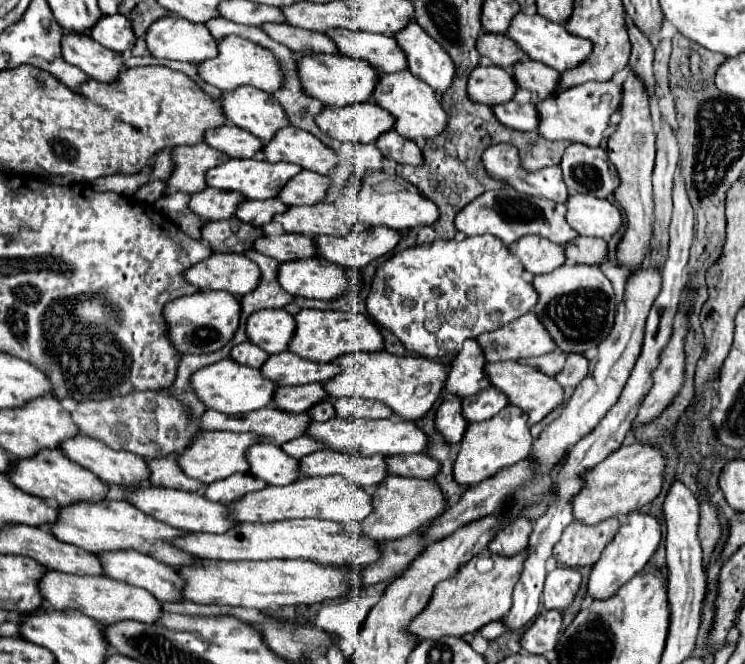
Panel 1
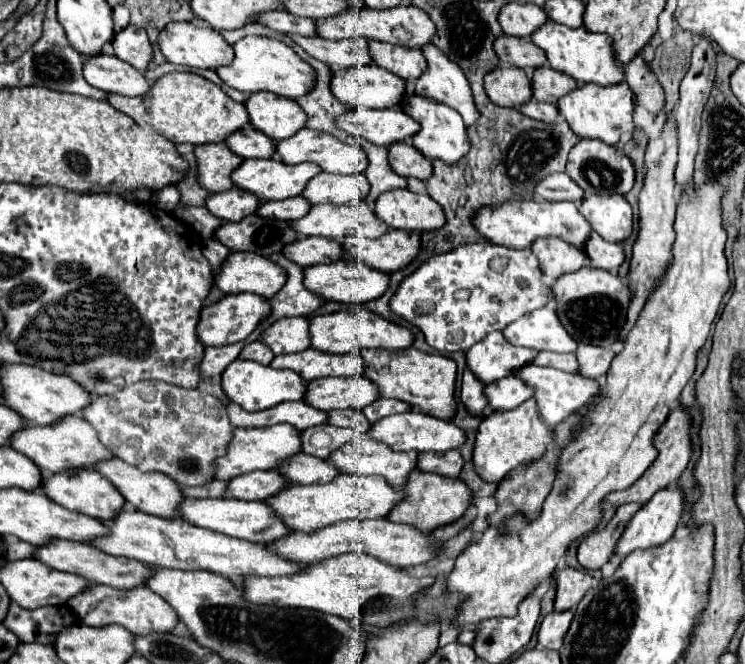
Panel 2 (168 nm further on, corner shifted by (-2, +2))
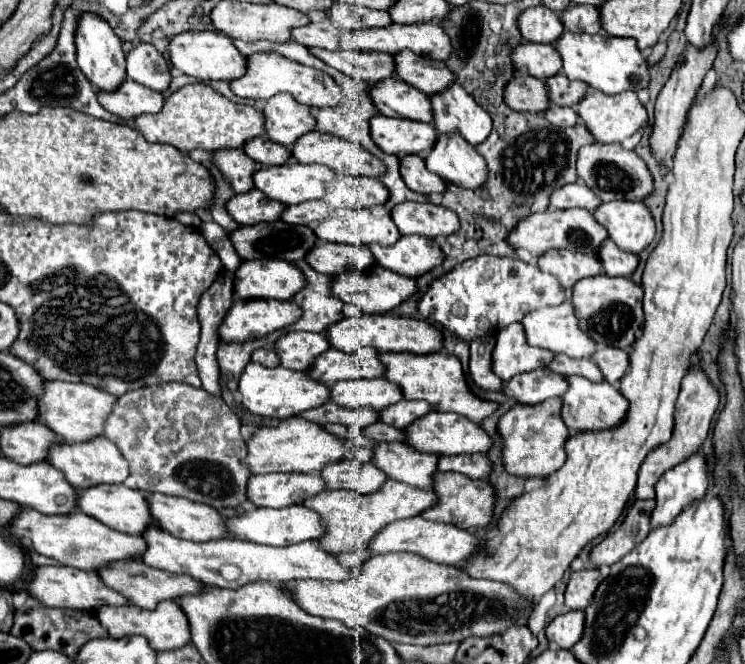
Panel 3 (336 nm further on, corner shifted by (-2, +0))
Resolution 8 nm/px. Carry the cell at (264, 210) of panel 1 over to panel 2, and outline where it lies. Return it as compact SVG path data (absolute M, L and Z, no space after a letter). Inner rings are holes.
M302 196L298 198L290 198L290 200L268 200L262 202L260 208L256 210L258 216L266 216L266 218L274 218L274 220L298 220L302 216L306 216L310 210L310 202L304 200Z

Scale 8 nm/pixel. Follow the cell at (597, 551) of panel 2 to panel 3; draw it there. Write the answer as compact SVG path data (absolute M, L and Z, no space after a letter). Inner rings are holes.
M636 500L630 506L626 520L620 524L620 528L594 546L594 550L590 552L592 562L596 566L612 566L622 560L632 548L636 548L652 528L650 514L654 506L656 500Z

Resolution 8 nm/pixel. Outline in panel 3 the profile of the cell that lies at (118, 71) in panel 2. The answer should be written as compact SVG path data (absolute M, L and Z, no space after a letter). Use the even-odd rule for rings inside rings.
M126 80L118 90L98 94L98 102L122 120L134 120L142 114L158 114L164 106L164 96L134 82Z

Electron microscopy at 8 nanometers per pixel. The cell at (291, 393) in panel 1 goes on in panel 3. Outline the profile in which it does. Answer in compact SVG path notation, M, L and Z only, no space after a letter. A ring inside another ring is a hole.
M388 378L374 380L342 380L330 388L330 400L346 408L384 410L404 398L402 390Z

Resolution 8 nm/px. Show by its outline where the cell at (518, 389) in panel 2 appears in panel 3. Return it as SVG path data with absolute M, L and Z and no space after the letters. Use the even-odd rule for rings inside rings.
M538 368L526 374L518 374L508 380L506 394L514 396L520 404L538 404L554 396L562 396L568 390L568 382L562 374L550 368Z

